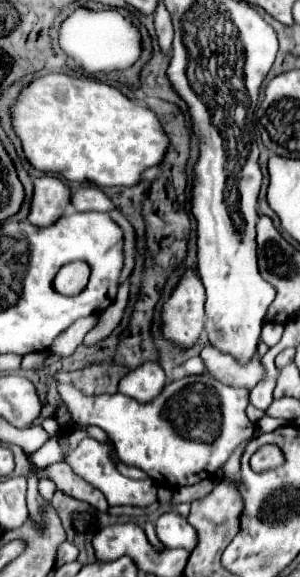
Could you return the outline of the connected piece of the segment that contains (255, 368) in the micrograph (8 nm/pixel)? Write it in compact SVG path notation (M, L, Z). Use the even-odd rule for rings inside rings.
M207 345L201 351L201 357L209 369L209 373L231 387L243 387L251 391L263 377L265 377L265 367L261 365L261 359L251 357L247 363L239 363L233 355L221 353L219 349Z

